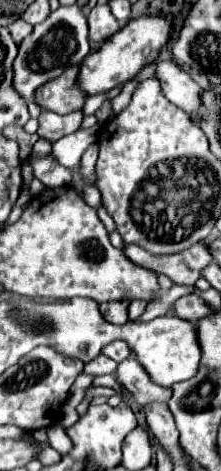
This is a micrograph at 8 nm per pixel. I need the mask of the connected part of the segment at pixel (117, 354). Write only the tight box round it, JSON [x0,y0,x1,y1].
[103,341,129,363]

